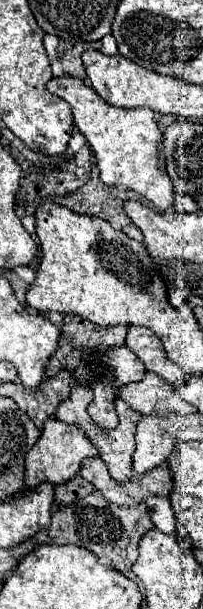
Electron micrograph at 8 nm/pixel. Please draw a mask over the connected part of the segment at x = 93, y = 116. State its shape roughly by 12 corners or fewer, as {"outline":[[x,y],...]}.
{"outline":[[76,77],[64,99],[100,179],[174,207],[150,109],[118,109]]}

